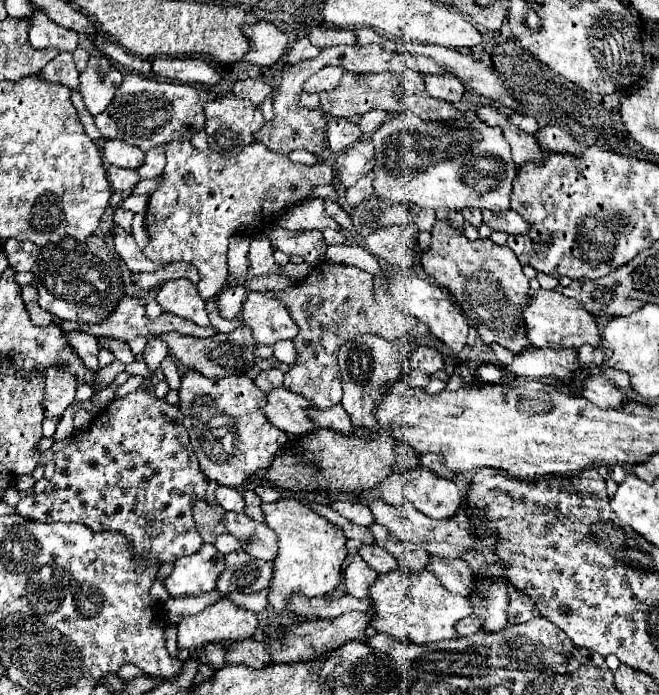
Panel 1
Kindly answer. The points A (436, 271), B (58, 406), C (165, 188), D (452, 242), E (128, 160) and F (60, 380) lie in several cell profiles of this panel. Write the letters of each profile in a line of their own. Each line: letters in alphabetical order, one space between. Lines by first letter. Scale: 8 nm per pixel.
A D
B F
C
E

